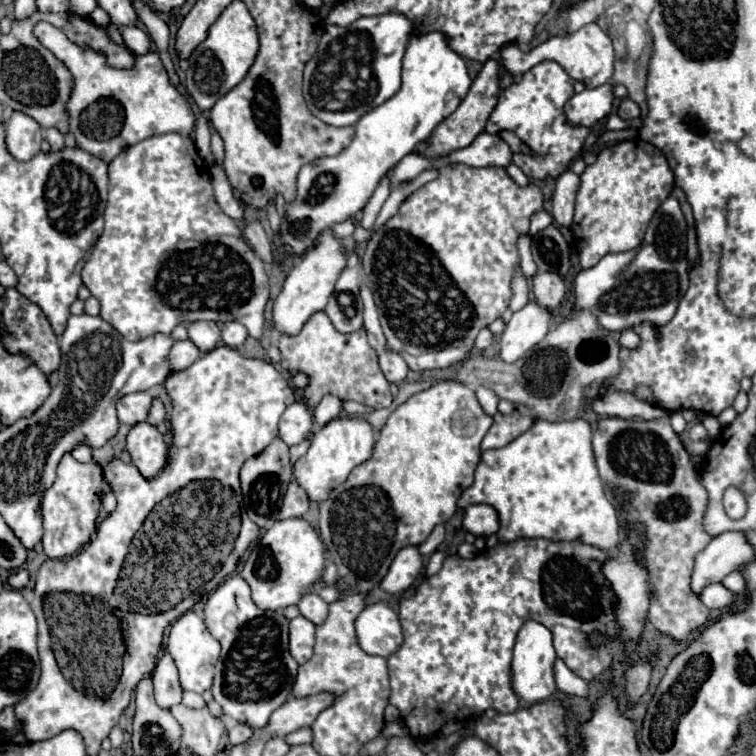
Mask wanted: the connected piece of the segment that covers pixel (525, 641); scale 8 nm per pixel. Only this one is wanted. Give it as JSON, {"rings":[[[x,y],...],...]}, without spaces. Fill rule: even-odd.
{"rings":[[[533,620],[525,622],[517,634],[517,642],[513,648],[513,662],[511,662],[511,688],[513,688],[513,692],[529,704],[547,700],[557,690],[555,678],[553,678],[555,660],[557,660],[557,656],[553,650],[551,632],[543,624],[537,624]]]}

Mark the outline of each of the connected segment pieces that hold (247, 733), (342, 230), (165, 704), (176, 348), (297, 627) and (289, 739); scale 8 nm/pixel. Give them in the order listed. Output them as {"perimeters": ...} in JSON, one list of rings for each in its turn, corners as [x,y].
{"perimeters":[[[[235,724],[233,728],[229,728],[231,744],[243,744],[251,738],[251,734],[253,734],[253,728],[247,726],[247,724]]],[[[347,220],[347,222],[335,224],[335,226],[331,228],[331,234],[335,234],[335,238],[339,238],[339,240],[345,240],[345,238],[349,238],[349,236],[353,234],[353,230],[355,230],[353,220]]],[[[163,654],[153,670],[153,688],[155,688],[155,700],[161,708],[171,708],[181,702],[183,690],[179,686],[177,666],[169,654]]],[[[183,340],[183,342],[175,342],[169,354],[169,362],[171,362],[171,372],[181,372],[187,366],[191,366],[195,360],[199,358],[199,350],[191,340]]],[[[297,616],[295,620],[289,622],[289,650],[291,656],[299,662],[305,664],[311,656],[313,656],[313,644],[315,644],[315,624],[311,624],[309,620],[305,620],[303,616]]],[[[305,726],[305,728],[299,728],[299,730],[295,730],[295,732],[291,732],[291,734],[287,734],[285,736],[285,742],[287,744],[311,744],[311,738],[313,738],[313,734],[311,734],[311,730]]]]}

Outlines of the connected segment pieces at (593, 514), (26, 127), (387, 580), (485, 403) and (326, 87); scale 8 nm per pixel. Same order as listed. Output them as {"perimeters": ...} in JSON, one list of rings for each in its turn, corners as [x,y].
{"perimeters":[[[[537,420],[525,434],[521,434],[519,438],[515,438],[513,442],[509,442],[507,446],[499,448],[499,450],[485,450],[483,456],[481,456],[481,462],[475,470],[475,482],[461,494],[459,498],[459,506],[471,506],[471,504],[477,504],[477,502],[483,502],[483,504],[491,504],[497,512],[499,512],[499,522],[501,522],[501,528],[499,528],[499,540],[501,542],[511,542],[511,540],[517,540],[517,538],[547,538],[547,540],[581,540],[585,544],[591,544],[591,546],[597,546],[601,550],[607,550],[607,552],[615,552],[619,542],[621,542],[621,526],[619,526],[619,514],[617,514],[617,508],[615,504],[607,498],[605,494],[605,486],[603,486],[603,480],[599,478],[599,472],[597,472],[597,466],[595,466],[595,458],[593,458],[593,450],[591,450],[591,426],[587,420],[571,420],[571,422],[547,422],[547,420]]],[[[13,112],[5,124],[5,144],[13,158],[31,160],[41,146],[41,126],[23,112]]],[[[407,546],[399,550],[399,554],[395,556],[387,570],[387,576],[383,578],[383,582],[379,582],[379,588],[391,596],[397,596],[409,586],[413,586],[413,582],[421,578],[421,572],[423,572],[421,554],[417,552],[415,546]]],[[[479,386],[479,388],[477,388],[477,400],[479,400],[481,408],[483,408],[489,416],[493,416],[493,414],[497,412],[499,398],[495,396],[493,390],[487,390],[487,386]]],[[[401,14],[359,18],[347,28],[325,26],[315,56],[303,74],[303,98],[311,114],[329,126],[355,126],[369,110],[389,100],[401,88],[401,60],[413,24]]]]}

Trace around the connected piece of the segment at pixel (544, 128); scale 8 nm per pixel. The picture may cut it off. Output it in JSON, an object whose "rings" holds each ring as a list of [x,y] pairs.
{"rings":[[[553,60],[539,62],[527,70],[519,82],[513,82],[509,88],[501,90],[499,102],[487,120],[487,130],[511,130],[531,148],[531,154],[513,154],[513,164],[519,166],[525,176],[535,180],[545,180],[547,176],[557,178],[567,170],[575,154],[581,152],[581,146],[591,128],[573,126],[567,122],[563,106],[571,96],[573,78]]]}

